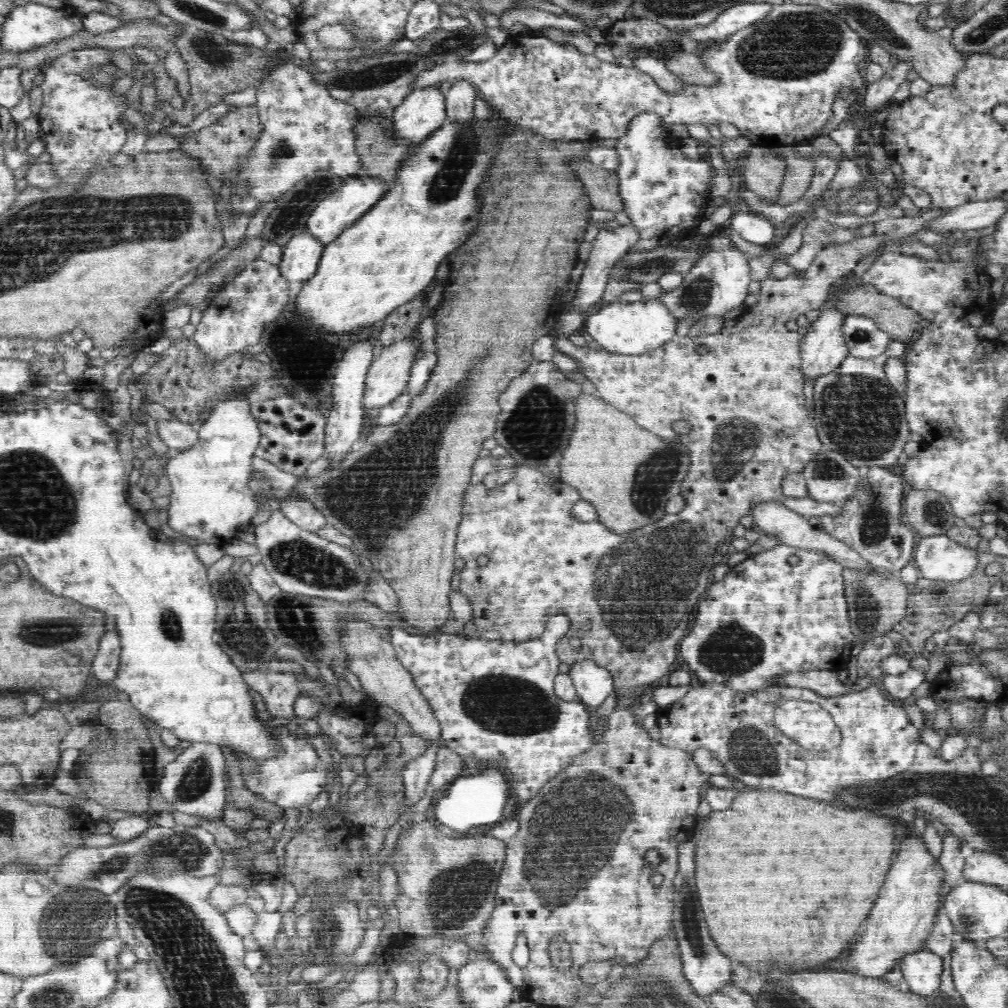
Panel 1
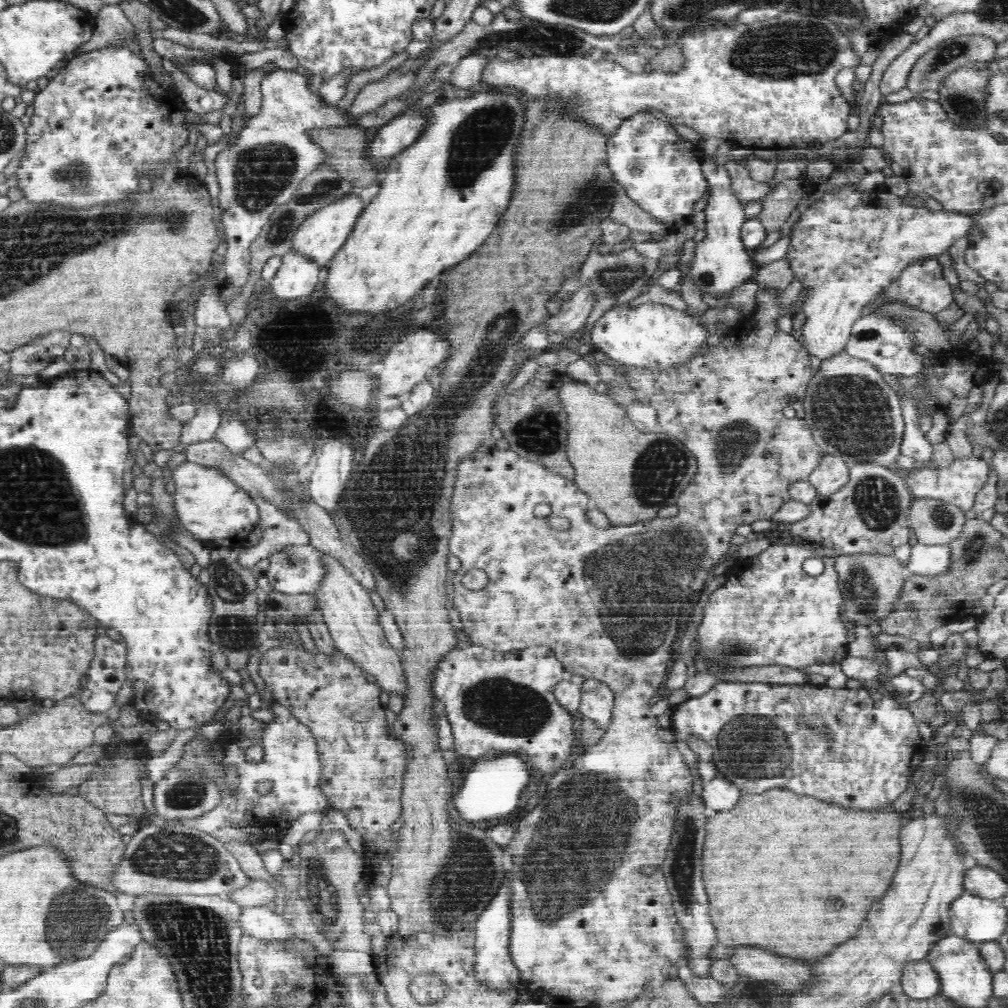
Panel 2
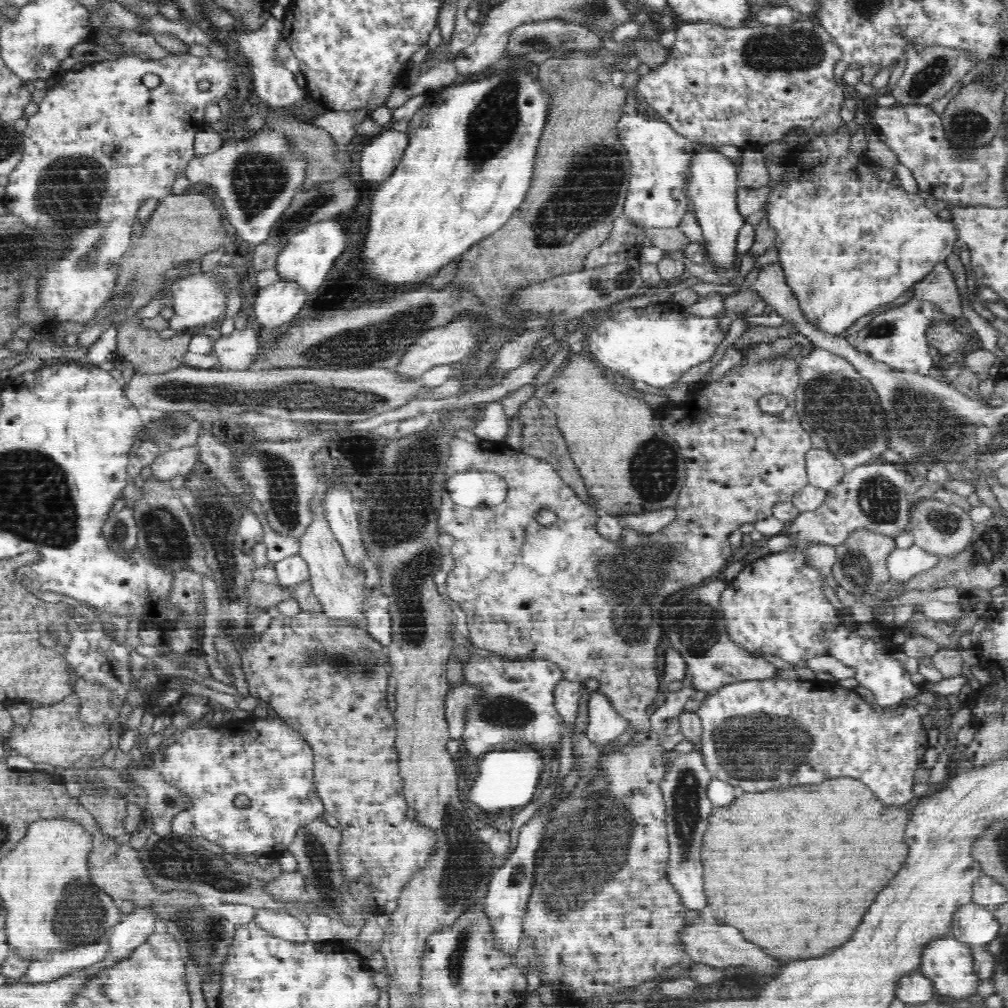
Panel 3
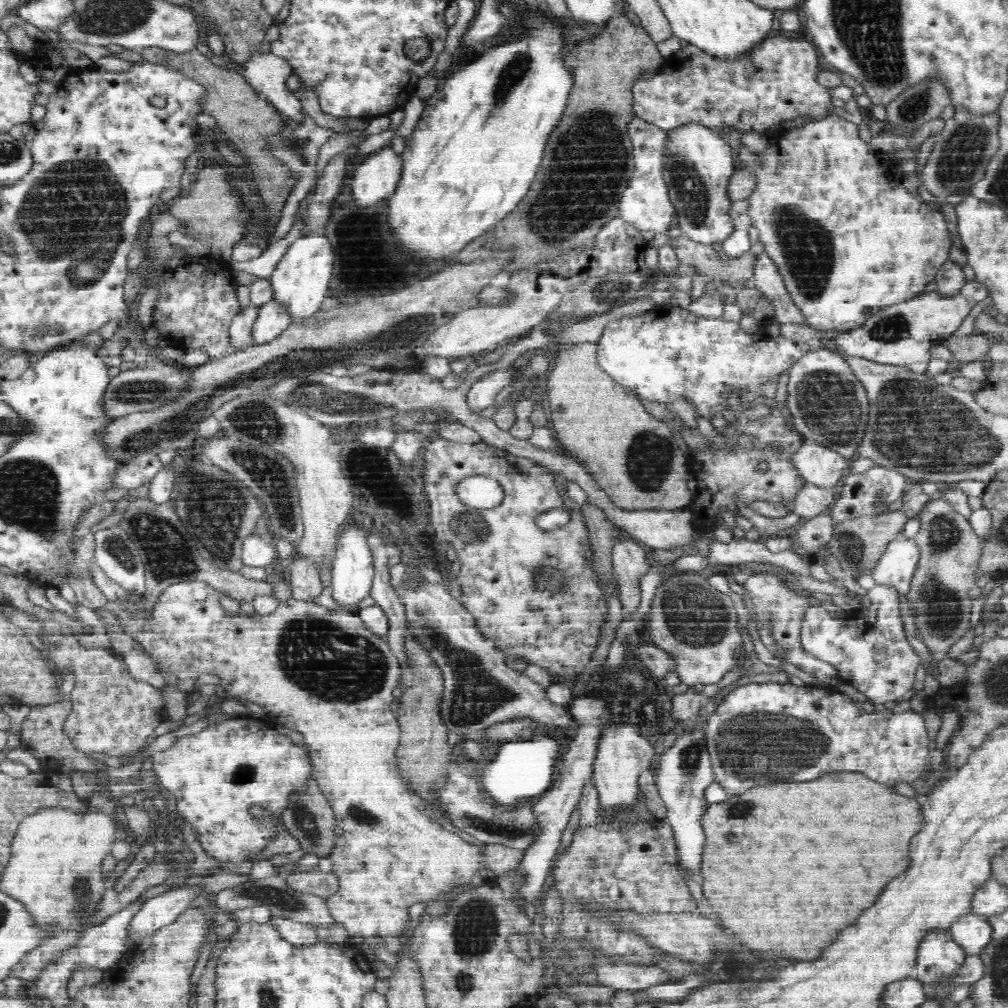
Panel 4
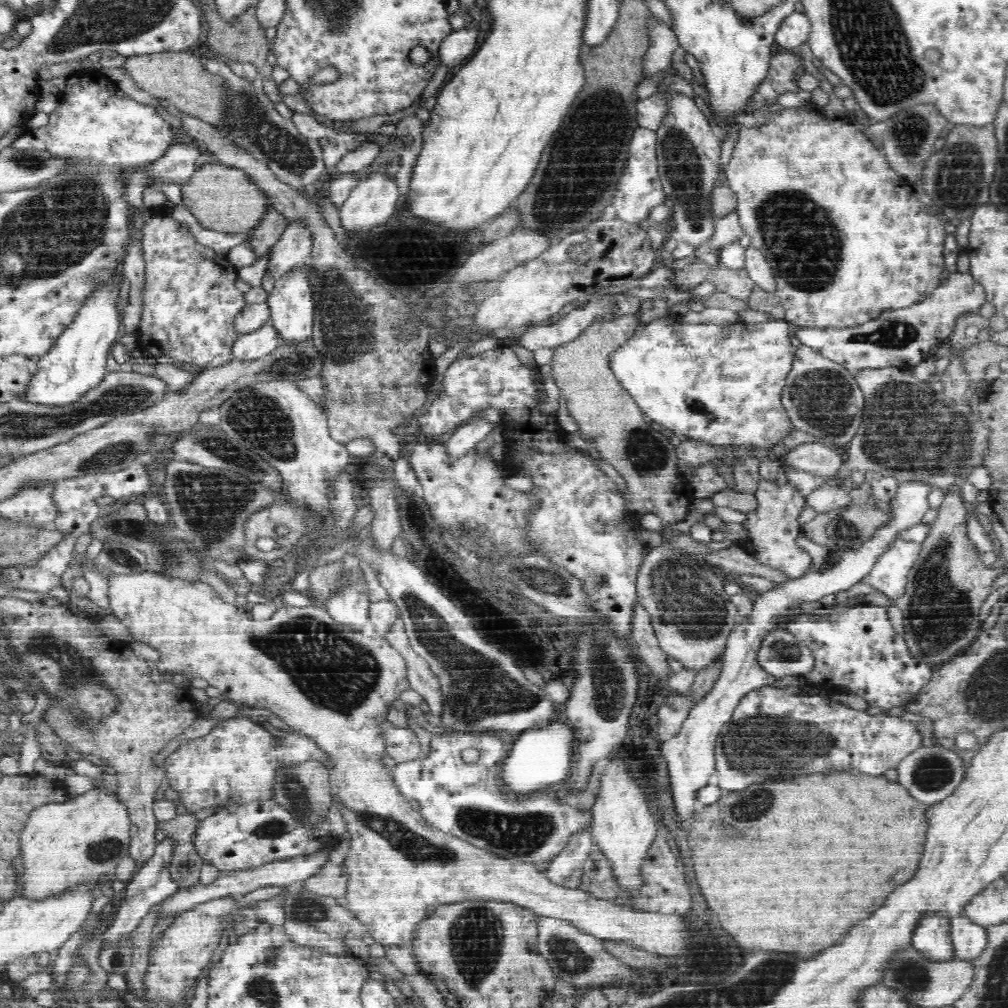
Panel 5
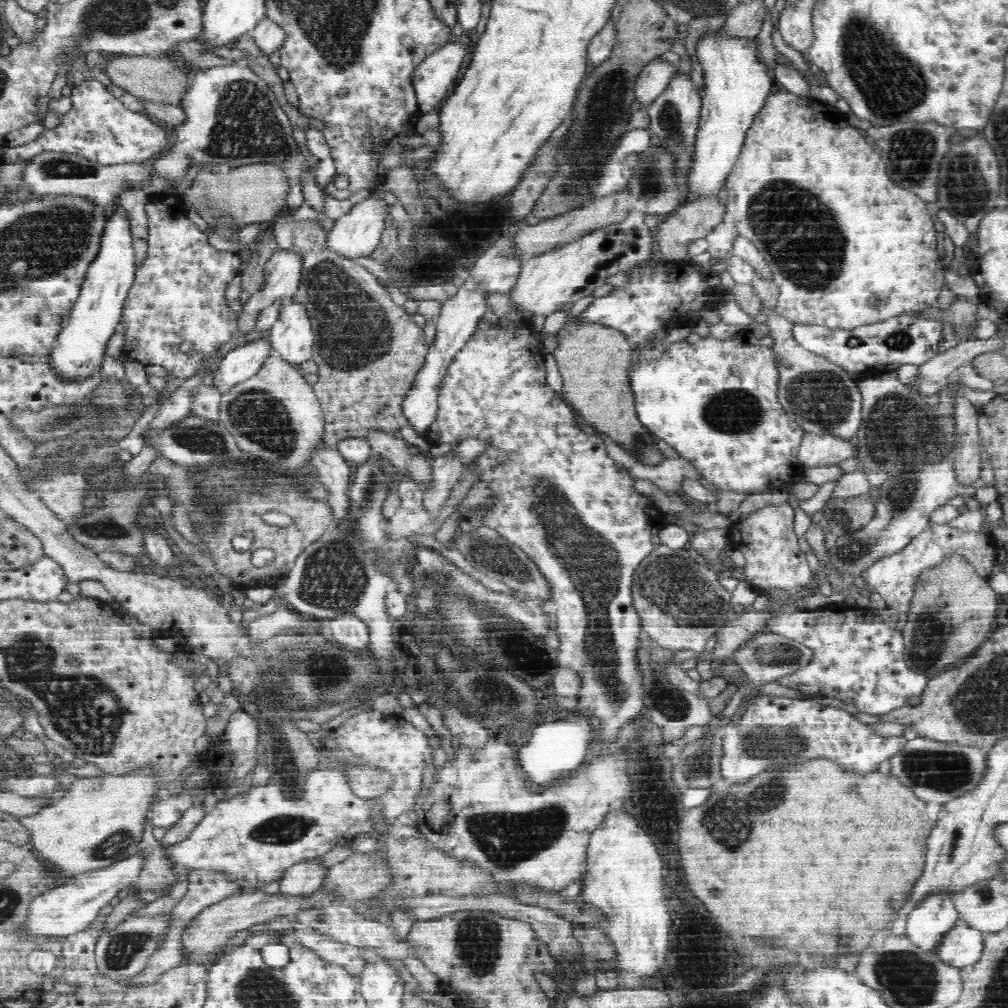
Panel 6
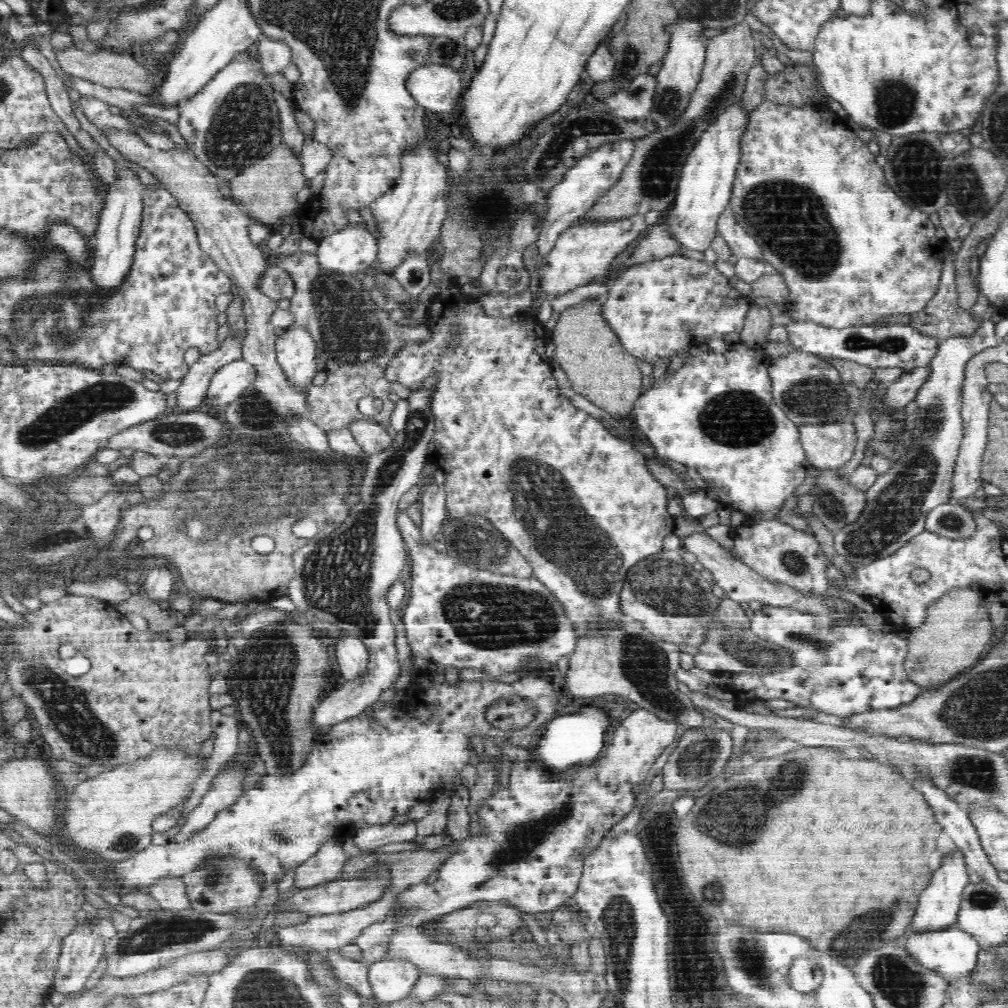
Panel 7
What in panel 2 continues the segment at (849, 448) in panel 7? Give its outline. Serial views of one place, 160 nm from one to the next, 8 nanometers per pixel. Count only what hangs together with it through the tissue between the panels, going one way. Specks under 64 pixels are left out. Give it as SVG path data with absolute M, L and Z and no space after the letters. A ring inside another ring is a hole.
M824 453L816 469L811 472L809 484L812 484L820 496L828 497L839 493L850 480L850 468L843 458Z

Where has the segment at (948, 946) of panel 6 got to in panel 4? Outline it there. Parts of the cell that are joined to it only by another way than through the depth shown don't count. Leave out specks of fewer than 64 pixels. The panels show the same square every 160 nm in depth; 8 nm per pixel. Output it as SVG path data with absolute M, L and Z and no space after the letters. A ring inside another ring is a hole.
M972 912L960 916L953 922L948 931L954 942L958 944L966 955L980 955L990 944L992 927L987 921L988 917Z

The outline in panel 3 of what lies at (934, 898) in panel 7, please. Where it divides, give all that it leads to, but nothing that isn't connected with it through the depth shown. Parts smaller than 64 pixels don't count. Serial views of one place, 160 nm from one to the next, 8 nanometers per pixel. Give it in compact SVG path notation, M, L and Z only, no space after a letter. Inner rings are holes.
M947 935L928 943L921 958L921 971L932 980L938 998L964 999L976 994L979 986L974 968L973 949L957 941L954 936Z

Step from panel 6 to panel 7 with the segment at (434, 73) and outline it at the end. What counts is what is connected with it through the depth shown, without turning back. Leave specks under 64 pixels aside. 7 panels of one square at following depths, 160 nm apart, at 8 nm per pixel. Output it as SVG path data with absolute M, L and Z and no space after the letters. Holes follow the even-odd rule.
M422 64L409 74L405 86L421 107L449 114L450 120L456 123L462 94L459 72L446 65Z

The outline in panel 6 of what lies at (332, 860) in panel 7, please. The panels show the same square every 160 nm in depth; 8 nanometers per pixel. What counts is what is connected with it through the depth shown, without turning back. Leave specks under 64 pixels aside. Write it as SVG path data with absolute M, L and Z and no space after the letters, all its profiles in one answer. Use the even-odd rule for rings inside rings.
M306 859L287 868L279 880L280 893L305 897L322 889L328 867L320 859Z

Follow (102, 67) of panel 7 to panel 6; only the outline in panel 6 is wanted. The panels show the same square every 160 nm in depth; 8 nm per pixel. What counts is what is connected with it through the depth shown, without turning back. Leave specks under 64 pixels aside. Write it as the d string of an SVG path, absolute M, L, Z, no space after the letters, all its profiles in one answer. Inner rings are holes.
M142 55L140 57L112 57L106 68L106 76L111 83L120 86L133 94L138 99L146 99L154 103L178 105L182 104L182 94L190 89L186 72L180 72L170 58L160 58L160 56Z

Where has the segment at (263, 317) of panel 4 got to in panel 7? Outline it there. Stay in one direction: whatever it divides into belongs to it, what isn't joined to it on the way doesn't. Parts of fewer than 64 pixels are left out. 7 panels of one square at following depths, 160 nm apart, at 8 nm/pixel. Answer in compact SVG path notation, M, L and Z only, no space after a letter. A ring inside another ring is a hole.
M242 358L222 366L212 377L202 409L219 416L225 407L242 400L256 377L256 369Z

